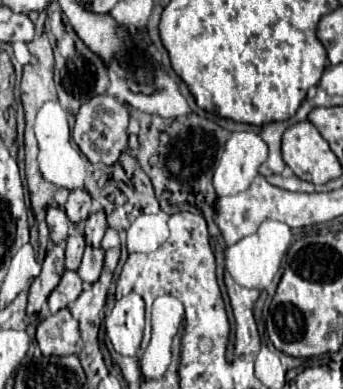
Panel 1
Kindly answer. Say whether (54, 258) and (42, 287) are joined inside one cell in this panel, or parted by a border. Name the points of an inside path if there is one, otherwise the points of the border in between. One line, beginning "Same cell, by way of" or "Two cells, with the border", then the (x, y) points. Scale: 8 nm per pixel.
Same cell, by way of (49, 263)

